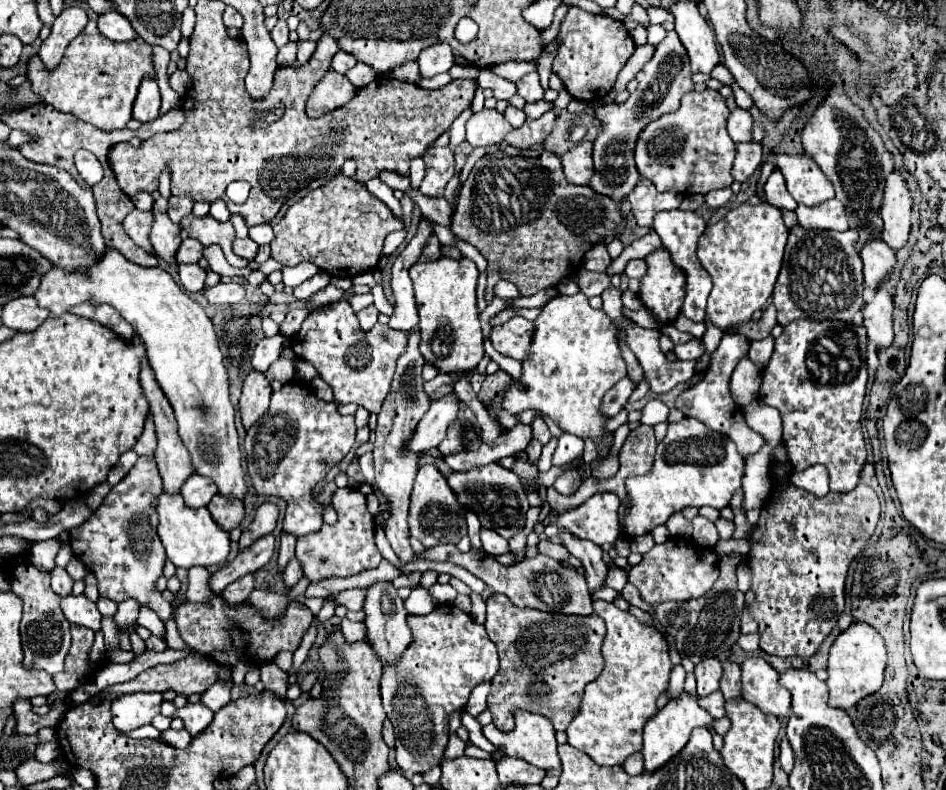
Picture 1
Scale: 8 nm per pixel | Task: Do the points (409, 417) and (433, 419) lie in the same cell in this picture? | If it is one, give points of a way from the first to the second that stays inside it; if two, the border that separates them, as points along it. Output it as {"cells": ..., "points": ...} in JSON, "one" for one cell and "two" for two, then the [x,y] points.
{"cells":"two","points":[[424,452],[410,452],[408,444],[414,437],[419,421],[429,410],[431,401]]}

